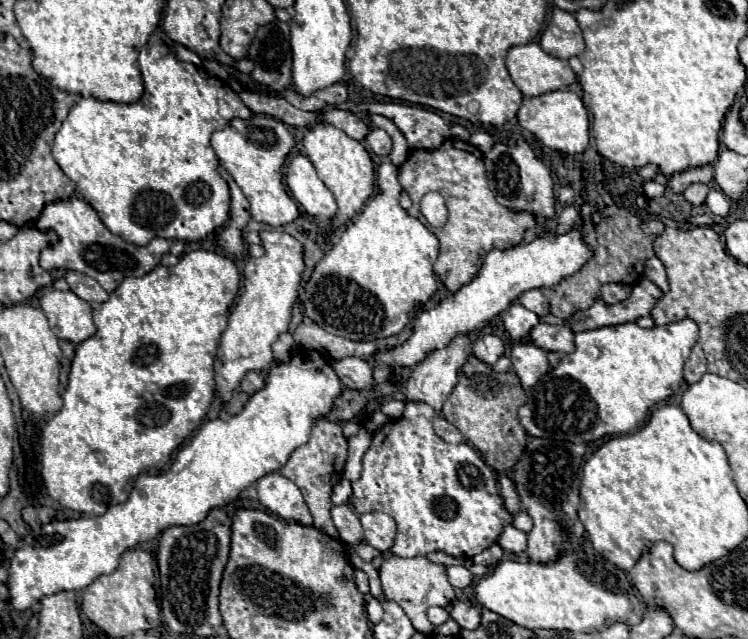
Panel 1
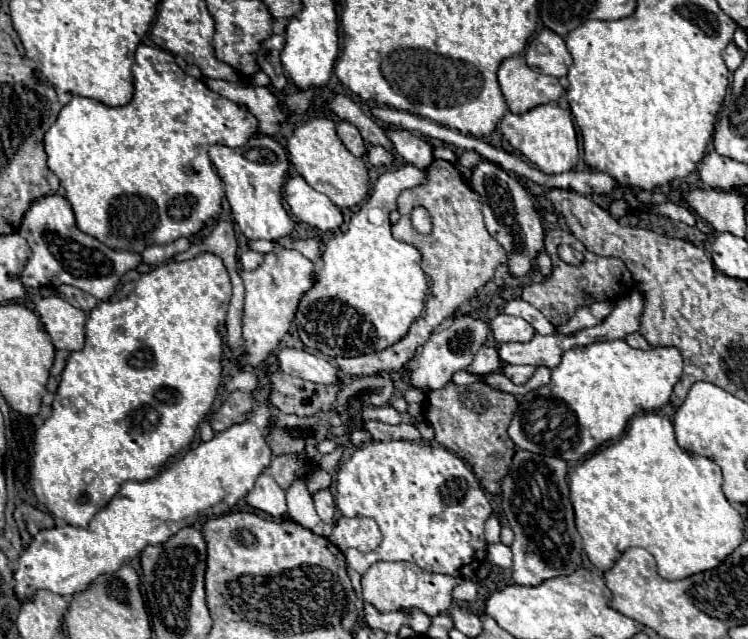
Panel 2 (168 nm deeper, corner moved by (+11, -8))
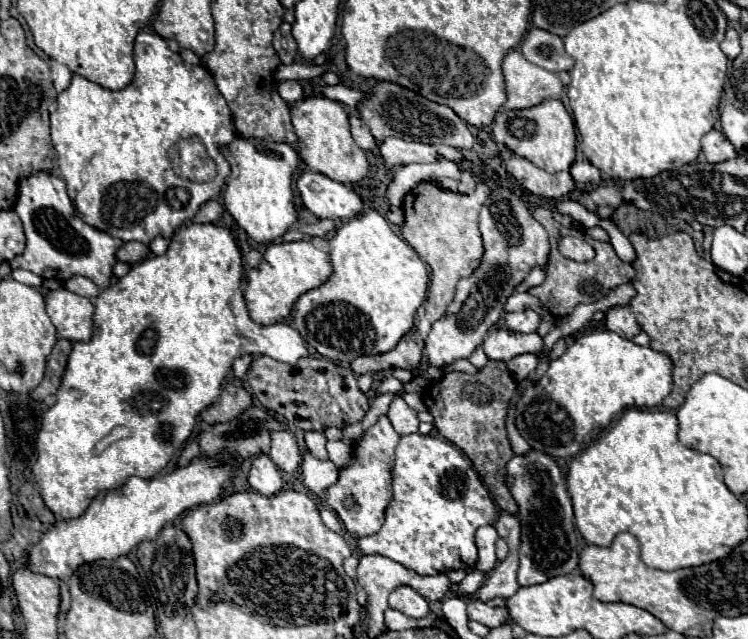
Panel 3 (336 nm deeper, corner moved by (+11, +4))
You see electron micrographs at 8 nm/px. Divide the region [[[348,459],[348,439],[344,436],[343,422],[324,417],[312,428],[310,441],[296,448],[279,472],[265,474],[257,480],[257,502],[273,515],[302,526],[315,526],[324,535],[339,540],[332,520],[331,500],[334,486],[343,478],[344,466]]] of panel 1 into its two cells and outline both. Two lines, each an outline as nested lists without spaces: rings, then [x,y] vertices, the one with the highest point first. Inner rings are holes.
[[[324,417],[318,420],[312,428],[310,441],[300,448],[296,448],[279,473],[292,480],[300,492],[304,495],[304,500],[308,504],[310,513],[313,516],[313,525],[324,535],[339,540],[334,521],[332,520],[332,508],[334,503],[331,500],[334,486],[343,478],[344,466],[348,459],[348,439],[344,436],[343,422]]]
[[[279,472],[257,480],[257,502],[273,515],[302,526],[313,526],[313,516],[300,488]]]

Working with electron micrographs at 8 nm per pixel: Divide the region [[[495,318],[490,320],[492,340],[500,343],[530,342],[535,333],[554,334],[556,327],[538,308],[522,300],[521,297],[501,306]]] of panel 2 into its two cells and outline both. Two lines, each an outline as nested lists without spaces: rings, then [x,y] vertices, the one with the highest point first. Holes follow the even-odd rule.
[[[521,297],[507,302],[506,305],[501,306],[500,310],[504,314],[509,314],[509,316],[523,318],[535,328],[538,334],[549,335],[556,333],[555,325],[538,308],[526,302],[526,300],[522,300]]]
[[[502,312],[492,318],[489,325],[492,340],[494,336],[497,340],[495,344],[530,342],[536,333],[535,328],[523,318],[509,316],[509,314]]]

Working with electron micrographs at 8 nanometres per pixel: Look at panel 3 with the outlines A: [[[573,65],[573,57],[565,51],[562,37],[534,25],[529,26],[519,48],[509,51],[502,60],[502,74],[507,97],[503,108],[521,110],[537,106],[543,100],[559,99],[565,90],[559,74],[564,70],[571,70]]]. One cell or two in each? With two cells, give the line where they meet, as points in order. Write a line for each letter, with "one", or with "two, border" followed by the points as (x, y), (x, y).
A: two, border (519, 48), (519, 51), (526, 59), (558, 74)

